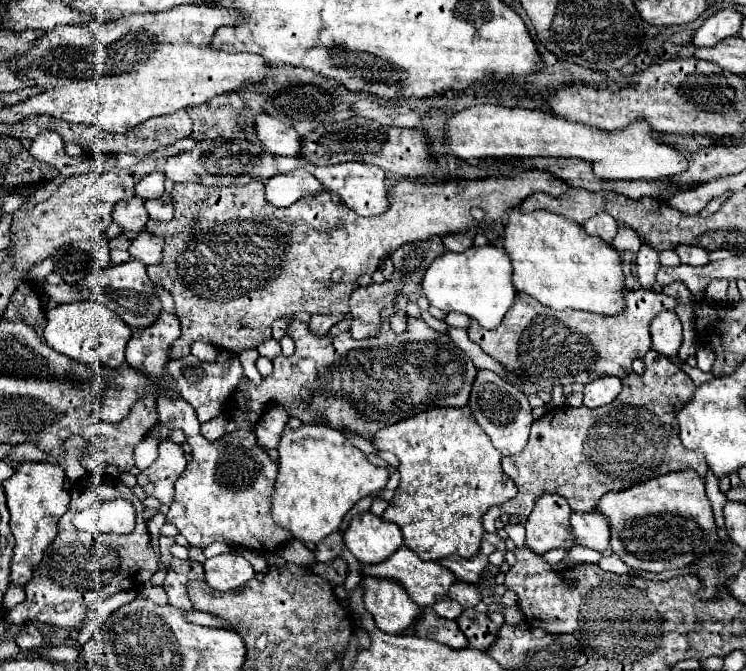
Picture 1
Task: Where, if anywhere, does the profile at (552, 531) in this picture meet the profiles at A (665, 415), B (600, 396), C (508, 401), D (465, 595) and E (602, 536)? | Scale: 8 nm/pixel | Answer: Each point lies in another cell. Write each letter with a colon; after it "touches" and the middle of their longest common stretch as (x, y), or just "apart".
A: touches (551, 493)
B: apart
C: apart
D: apart
E: touches (570, 529)

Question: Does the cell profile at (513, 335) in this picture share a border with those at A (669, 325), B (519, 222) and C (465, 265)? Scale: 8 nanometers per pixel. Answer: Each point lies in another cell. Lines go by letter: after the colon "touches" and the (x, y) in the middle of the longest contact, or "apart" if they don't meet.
A: touches (652, 320)
B: touches (573, 308)
C: touches (500, 321)

